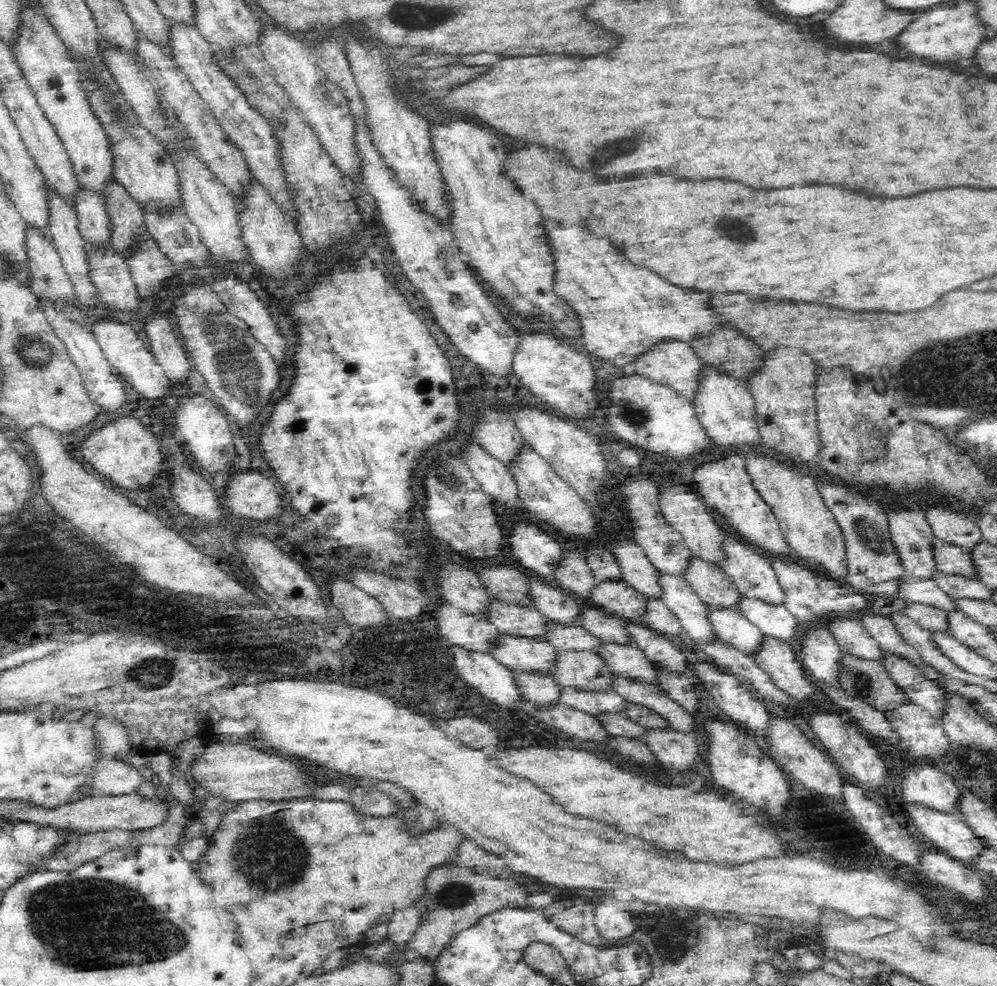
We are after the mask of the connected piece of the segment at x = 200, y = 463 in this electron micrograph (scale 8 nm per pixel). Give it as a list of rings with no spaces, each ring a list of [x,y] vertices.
[[[202,397],[195,399],[184,399],[183,403],[177,410],[175,418],[177,424],[174,426],[175,442],[183,449],[184,452],[190,452],[188,456],[192,458],[196,472],[204,474],[224,474],[234,468],[234,458],[236,458],[236,448],[232,438],[232,431],[226,415],[221,415],[215,406],[205,401]]]

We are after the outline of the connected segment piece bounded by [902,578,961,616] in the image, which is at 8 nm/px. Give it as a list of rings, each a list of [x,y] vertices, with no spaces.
[[[911,578],[902,590],[902,598],[907,598],[916,604],[942,610],[948,616],[953,612],[961,611],[955,600],[934,581],[916,581]]]

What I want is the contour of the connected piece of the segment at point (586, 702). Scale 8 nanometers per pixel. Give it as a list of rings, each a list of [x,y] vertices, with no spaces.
[[[570,687],[562,688],[561,702],[566,706],[592,715],[596,718],[604,715],[627,717],[629,702],[616,691],[607,693],[578,692]]]

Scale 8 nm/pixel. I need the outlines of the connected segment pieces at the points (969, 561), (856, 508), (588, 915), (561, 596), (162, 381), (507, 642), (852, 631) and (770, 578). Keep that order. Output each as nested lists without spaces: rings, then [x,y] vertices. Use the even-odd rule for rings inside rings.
[[[940,539],[936,540],[934,548],[937,567],[944,575],[962,576],[981,582],[981,574],[970,553],[964,553],[960,548]]]
[[[816,481],[817,487],[821,489],[822,496],[826,502],[826,507],[832,511],[837,523],[841,526],[846,541],[846,556],[849,562],[849,587],[852,587],[858,594],[870,592],[870,594],[884,594],[884,598],[900,598],[898,588],[906,578],[905,565],[901,556],[895,547],[892,535],[889,529],[889,518],[884,510],[880,509],[876,504],[871,504],[870,500],[864,500],[858,492],[847,491],[846,488],[838,487],[838,485],[830,484],[829,481]],[[882,584],[890,584],[892,588],[888,590],[878,590]]]
[[[576,898],[576,900],[554,902],[540,911],[549,922],[578,937],[582,942],[598,949],[608,949],[609,943],[598,938],[598,932],[593,926],[594,904],[584,904],[580,898]]]
[[[535,577],[531,580],[535,606],[549,622],[564,628],[582,627],[582,602]]]
[[[95,317],[97,320],[93,327],[95,340],[98,341],[107,361],[112,368],[116,368],[124,375],[126,385],[138,398],[144,400],[164,400],[172,396],[174,387],[166,377],[165,371],[157,364],[154,355],[146,349],[141,340],[130,325],[118,322],[112,318]]]
[[[508,635],[501,636],[501,643],[495,648],[494,659],[519,675],[544,675],[552,679],[554,683],[555,674],[559,669],[558,650],[548,643],[530,642],[530,639],[510,638]]]
[[[860,618],[834,619],[832,623],[825,626],[836,637],[844,653],[850,657],[861,660],[872,660],[883,665],[886,654],[865,629]]]
[[[729,532],[725,534],[725,549],[729,552],[725,573],[738,592],[750,602],[762,602],[771,607],[784,605],[785,592],[772,561],[764,558],[754,547],[733,538]]]

